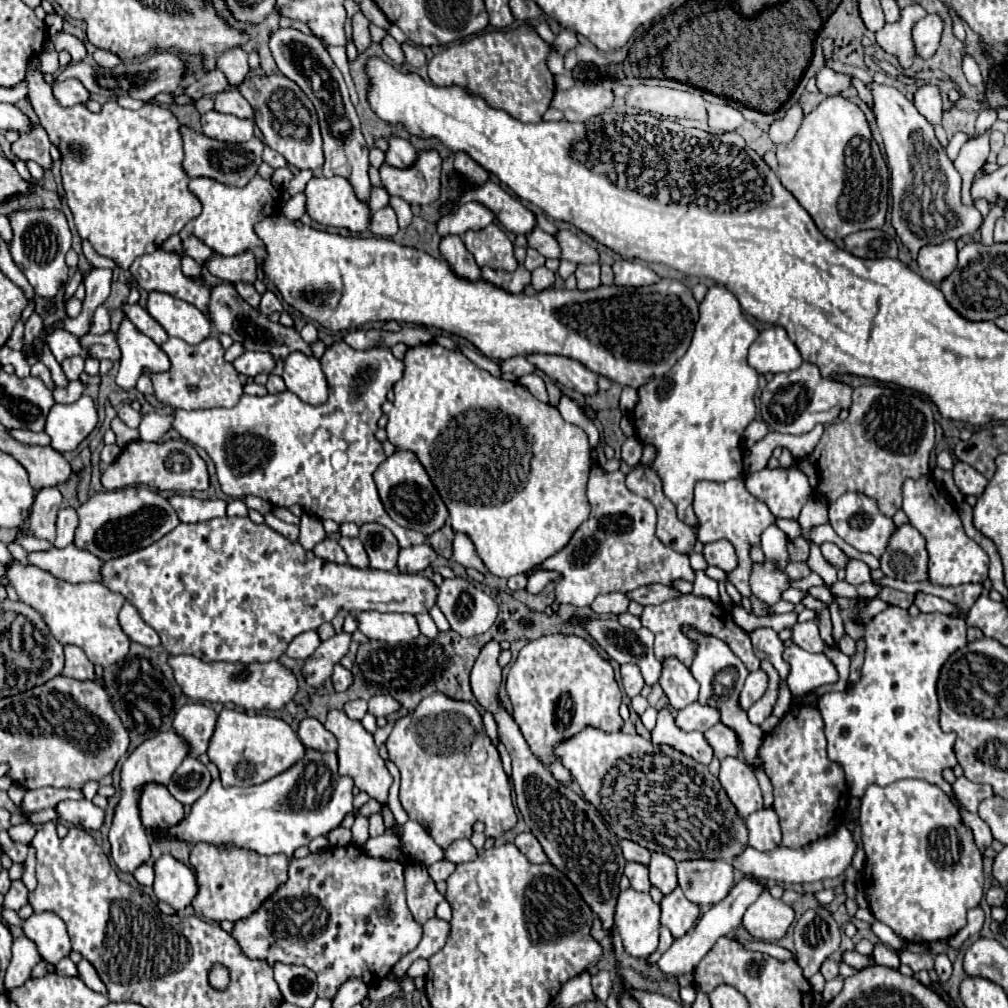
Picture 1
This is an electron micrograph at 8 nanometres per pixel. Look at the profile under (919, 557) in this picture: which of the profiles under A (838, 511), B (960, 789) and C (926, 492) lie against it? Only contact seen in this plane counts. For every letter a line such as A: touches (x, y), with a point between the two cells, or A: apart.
A: touches (887, 541)
B: apart
C: touches (925, 548)

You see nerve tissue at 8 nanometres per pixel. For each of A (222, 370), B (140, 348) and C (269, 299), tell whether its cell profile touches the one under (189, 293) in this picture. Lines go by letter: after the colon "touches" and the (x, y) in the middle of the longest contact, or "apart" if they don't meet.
A: apart
B: apart
C: apart

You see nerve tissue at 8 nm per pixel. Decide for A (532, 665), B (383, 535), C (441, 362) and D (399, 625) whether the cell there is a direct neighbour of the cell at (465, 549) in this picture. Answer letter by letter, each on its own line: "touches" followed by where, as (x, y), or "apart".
A: apart
B: apart
C: touches (474, 549)
D: apart

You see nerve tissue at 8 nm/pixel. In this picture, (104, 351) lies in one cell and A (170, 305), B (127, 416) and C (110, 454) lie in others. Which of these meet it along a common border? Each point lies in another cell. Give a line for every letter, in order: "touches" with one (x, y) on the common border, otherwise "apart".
A: apart
B: apart
C: apart

